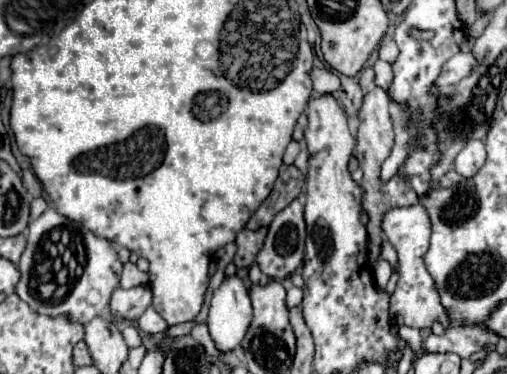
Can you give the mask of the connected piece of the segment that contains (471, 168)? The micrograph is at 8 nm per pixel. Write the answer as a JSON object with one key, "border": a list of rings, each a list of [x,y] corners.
{"border":[[[474,139],[474,141],[468,141],[464,145],[464,149],[456,155],[454,159],[454,169],[462,175],[462,177],[472,177],[486,161],[486,149],[484,149],[484,143]]]}

